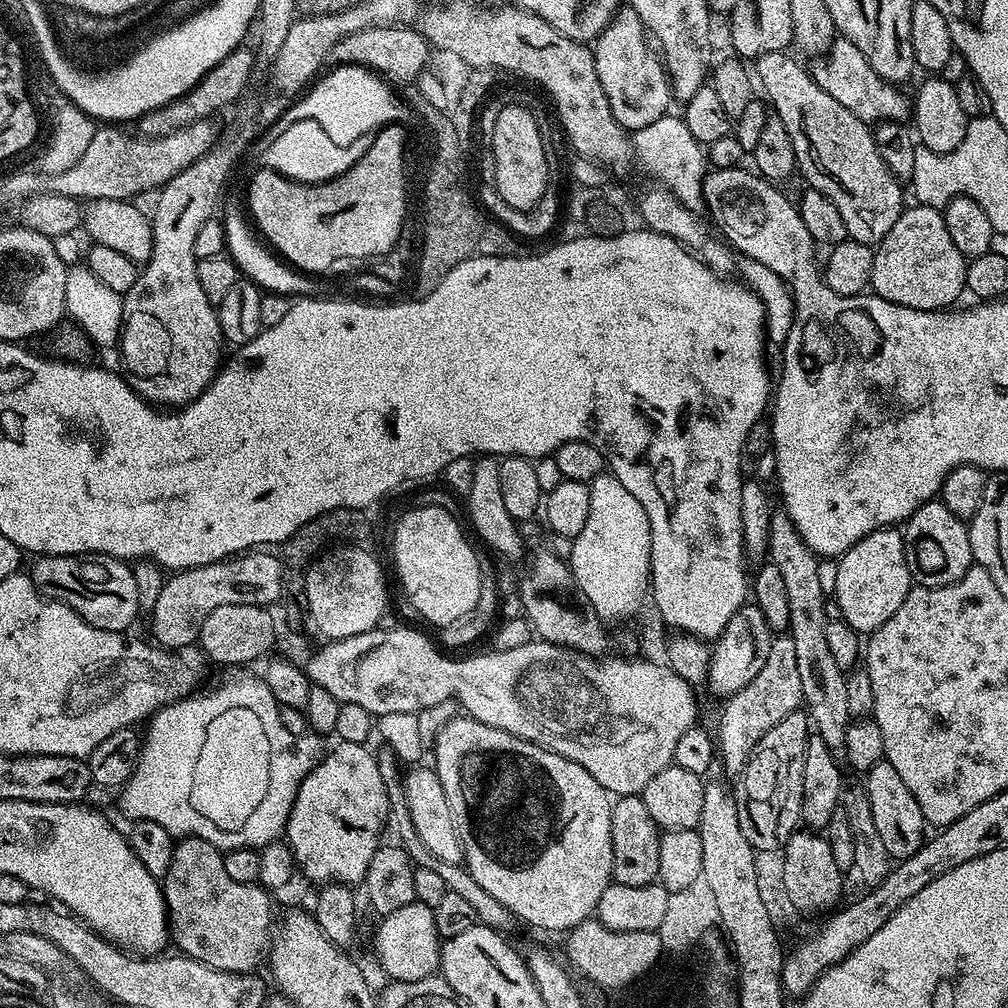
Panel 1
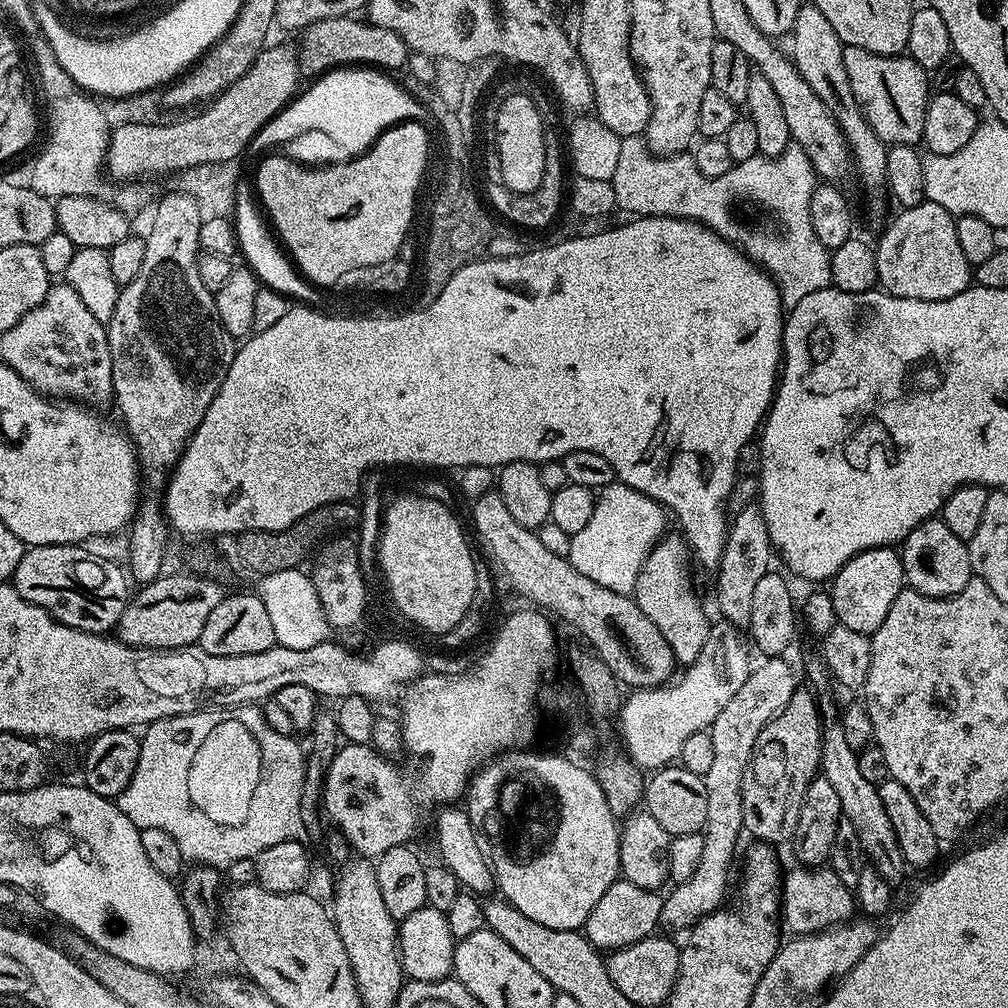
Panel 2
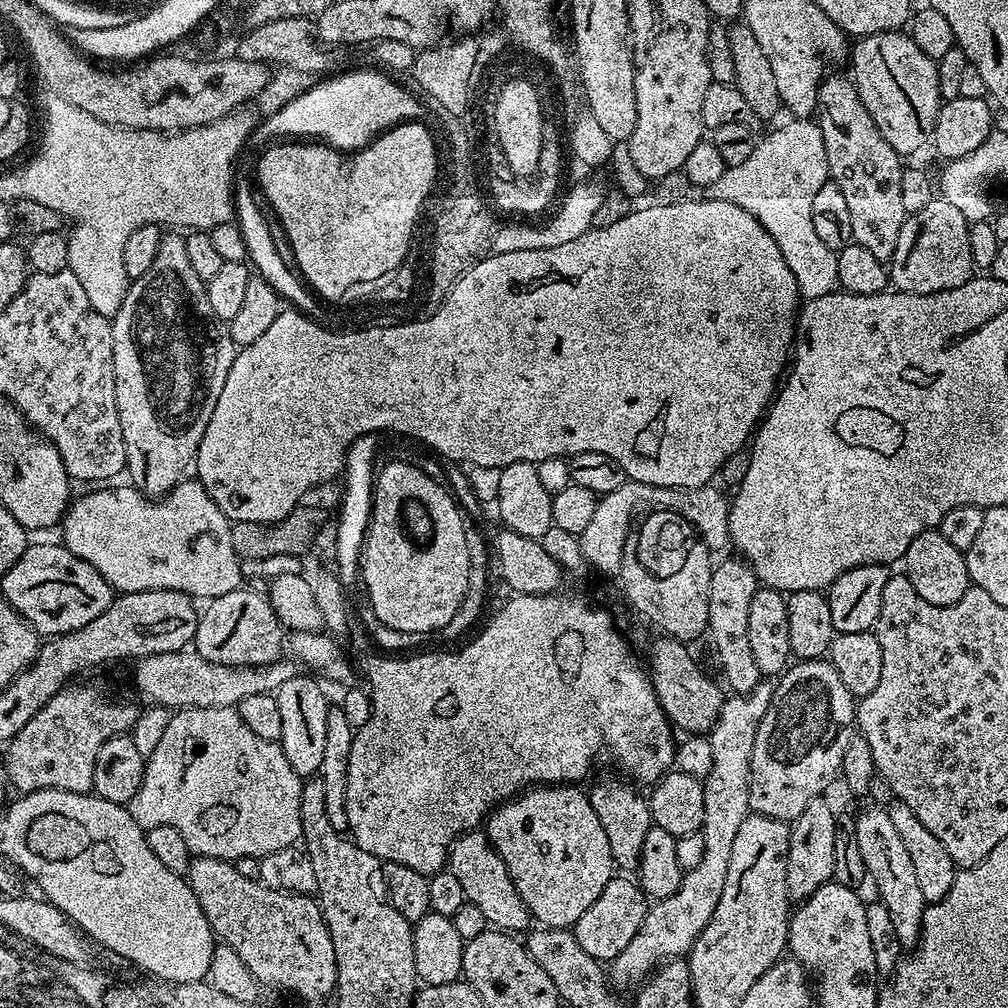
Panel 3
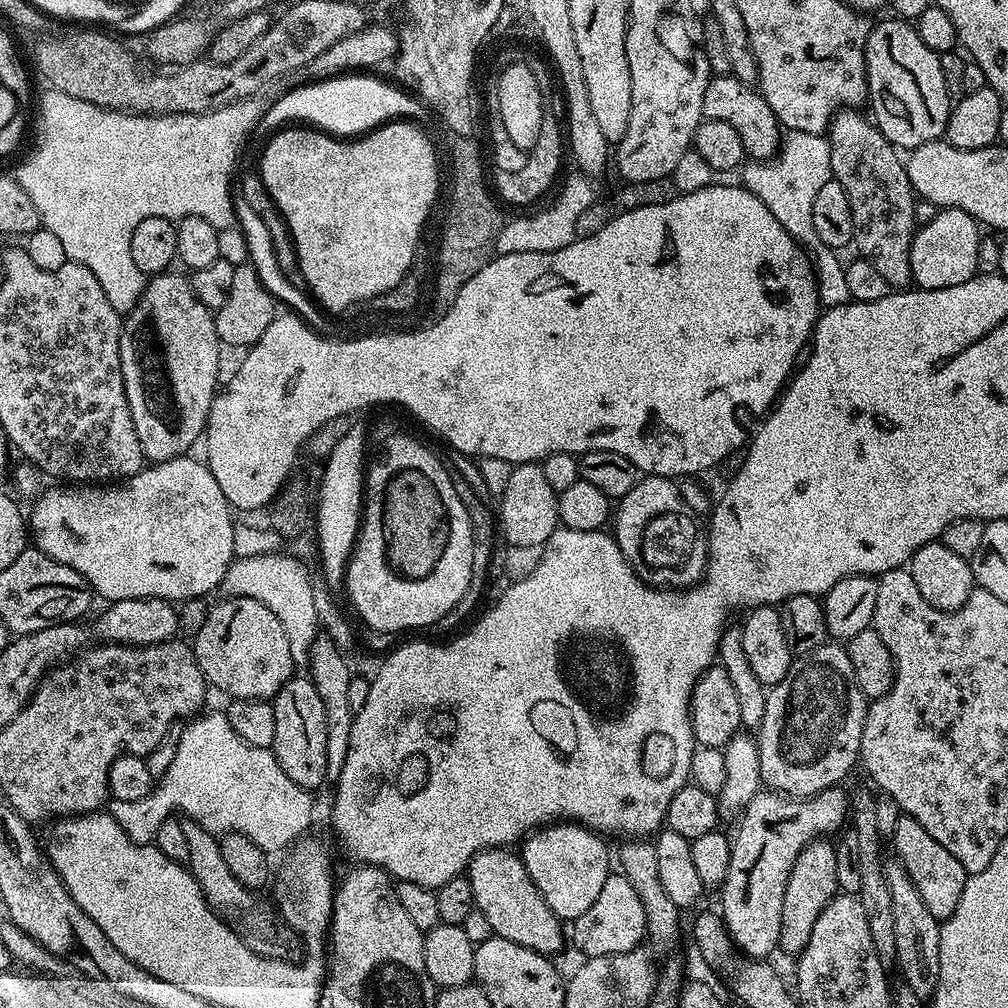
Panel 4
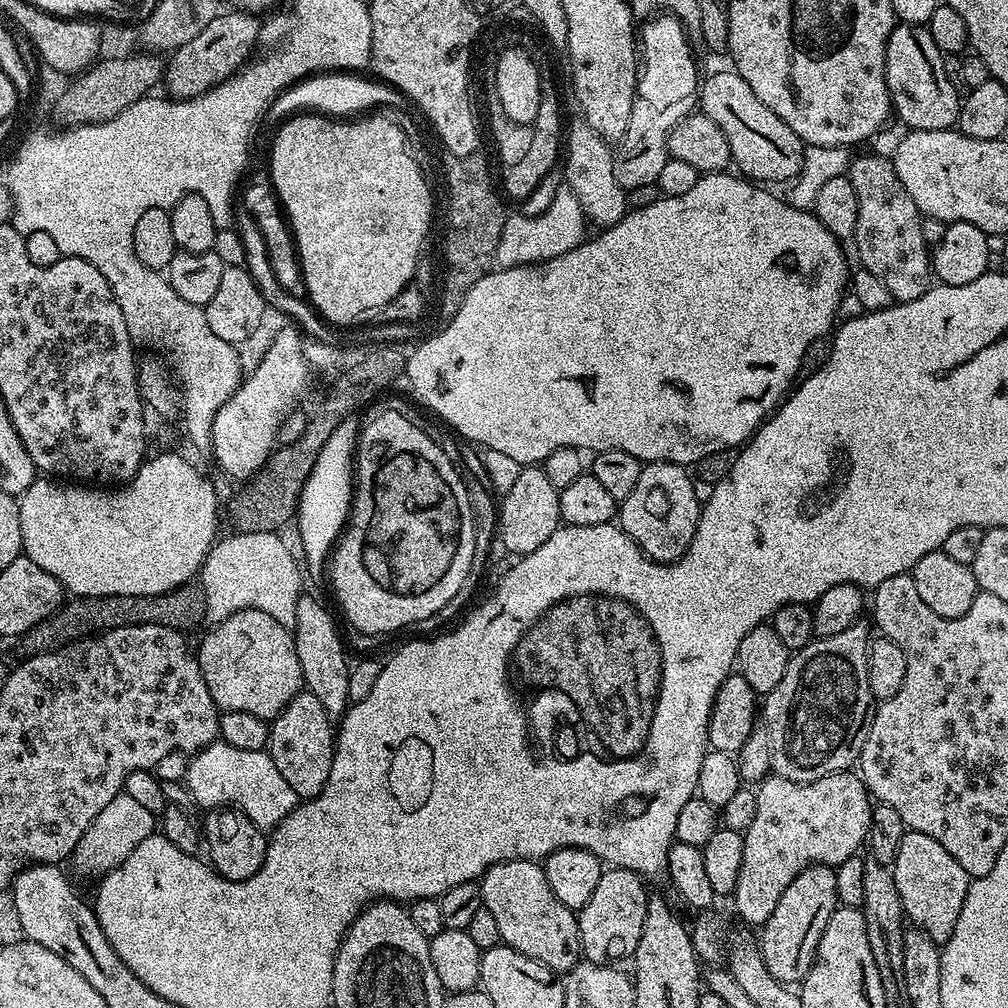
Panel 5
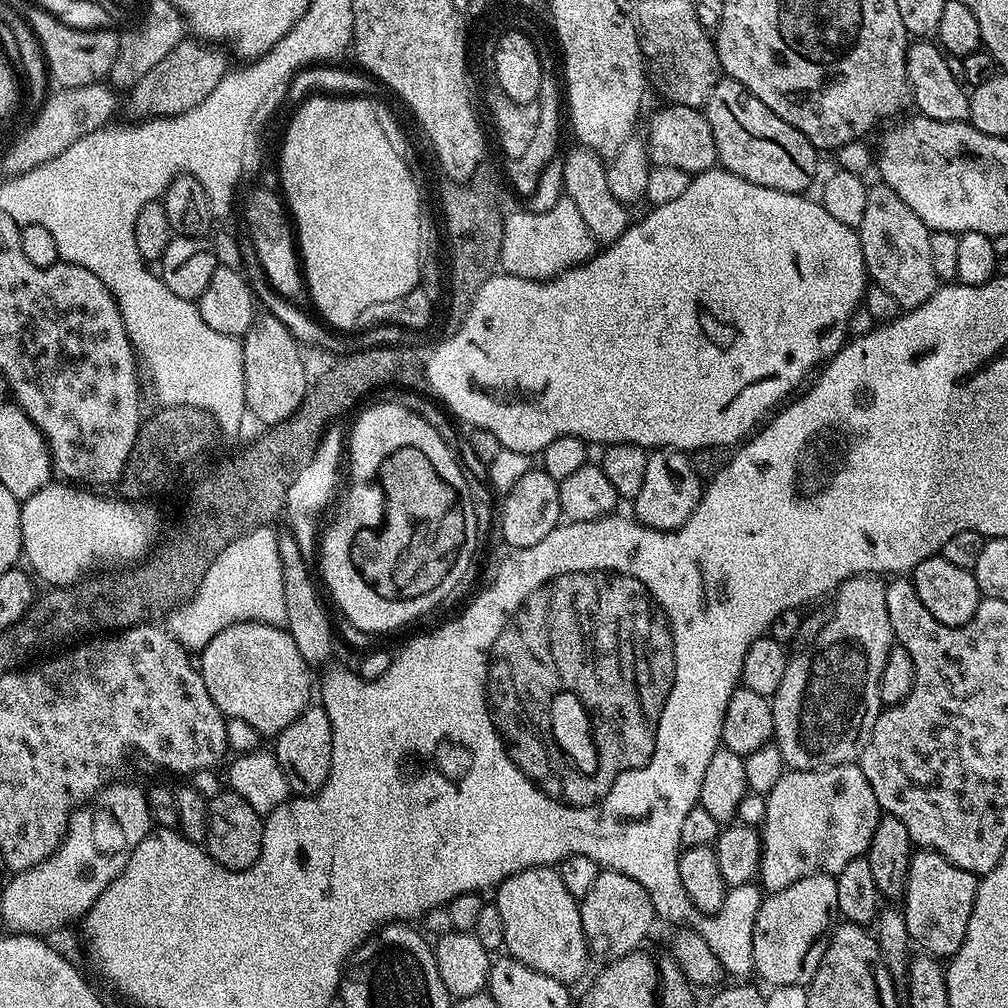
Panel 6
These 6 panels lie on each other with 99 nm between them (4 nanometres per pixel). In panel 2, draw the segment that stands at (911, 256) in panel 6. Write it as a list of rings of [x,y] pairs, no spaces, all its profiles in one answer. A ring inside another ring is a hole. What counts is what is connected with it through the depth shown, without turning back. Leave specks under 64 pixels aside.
[[[810,2],[801,3],[798,10],[798,18],[794,18],[794,26],[790,33],[792,40],[792,52],[790,48],[790,59],[796,65],[796,69],[806,78],[810,90],[822,98],[828,112],[836,119],[836,124],[842,130],[842,134],[848,143],[850,153],[850,164],[854,169],[854,176],[860,179],[860,184],[872,197],[868,204],[874,211],[880,212],[884,208],[886,196],[886,154],[888,148],[884,141],[874,134],[874,130],[866,122],[866,118],[860,113],[856,105],[854,94],[850,90],[850,78],[846,74],[844,65],[844,50],[846,45],[834,34],[834,26],[826,22],[822,10]]]

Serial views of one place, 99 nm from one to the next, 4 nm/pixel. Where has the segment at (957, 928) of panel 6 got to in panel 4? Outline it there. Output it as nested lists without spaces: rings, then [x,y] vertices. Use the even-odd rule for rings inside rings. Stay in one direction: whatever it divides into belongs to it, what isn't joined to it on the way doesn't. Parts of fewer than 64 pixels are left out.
[[[903,814],[894,826],[890,843],[896,847],[898,861],[905,868],[915,889],[918,890],[923,905],[940,922],[951,918],[958,907],[958,898],[962,898],[962,890],[970,875],[962,866],[962,862],[958,862],[958,858],[954,858],[954,854],[946,850],[946,846],[934,842],[934,838],[930,838],[930,834],[926,834],[926,830],[922,830],[922,826],[914,822],[914,818]]]

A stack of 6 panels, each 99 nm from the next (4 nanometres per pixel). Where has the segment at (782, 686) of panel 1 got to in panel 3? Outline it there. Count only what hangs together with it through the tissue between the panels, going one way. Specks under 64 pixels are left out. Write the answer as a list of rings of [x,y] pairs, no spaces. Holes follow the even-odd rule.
[[[761,682],[754,686],[754,690],[732,694],[725,699],[710,733],[714,766],[710,766],[710,774],[706,774],[702,782],[706,802],[706,818],[699,831],[704,837],[702,862],[685,871],[678,890],[674,890],[670,898],[657,900],[649,907],[630,946],[611,960],[610,980],[617,989],[639,986],[665,960],[687,957],[702,930],[706,930],[714,914],[714,906],[718,906],[718,898],[722,898],[722,886],[726,886],[726,869],[730,866],[734,837],[750,814],[750,754],[754,750],[758,726],[772,701],[773,691],[771,683]]]

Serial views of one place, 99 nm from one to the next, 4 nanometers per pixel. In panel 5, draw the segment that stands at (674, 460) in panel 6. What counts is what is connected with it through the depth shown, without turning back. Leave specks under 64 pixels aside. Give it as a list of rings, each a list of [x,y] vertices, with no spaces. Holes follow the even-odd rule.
[[[665,460],[645,463],[633,492],[625,500],[619,501],[618,527],[659,564],[679,560],[692,545],[700,521],[702,500],[696,497],[695,487],[693,473],[685,465]]]

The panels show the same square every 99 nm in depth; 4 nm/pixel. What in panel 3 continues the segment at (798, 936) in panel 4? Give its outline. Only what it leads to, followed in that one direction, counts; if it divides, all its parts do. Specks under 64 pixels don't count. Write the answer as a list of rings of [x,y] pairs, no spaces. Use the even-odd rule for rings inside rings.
[[[815,796],[806,802],[806,810],[798,819],[791,821],[788,833],[788,853],[786,854],[786,886],[789,901],[806,899],[818,886],[829,883],[834,877],[834,842],[838,817],[832,813],[824,796]]]

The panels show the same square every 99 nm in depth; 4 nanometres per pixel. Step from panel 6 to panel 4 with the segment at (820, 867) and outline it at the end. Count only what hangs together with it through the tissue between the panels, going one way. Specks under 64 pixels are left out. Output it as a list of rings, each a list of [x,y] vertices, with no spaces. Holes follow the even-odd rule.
[[[840,786],[827,788],[818,795],[807,798],[793,798],[771,790],[762,790],[757,796],[750,798],[735,825],[736,836],[731,837],[730,866],[726,870],[718,905],[718,911],[724,917],[724,925],[732,943],[745,957],[768,958],[772,951],[777,951],[782,924],[782,898],[786,894],[786,882],[790,878],[790,870],[798,854],[810,841],[831,837],[831,832],[839,833],[839,828],[846,824],[849,816],[848,798],[845,789]]]

